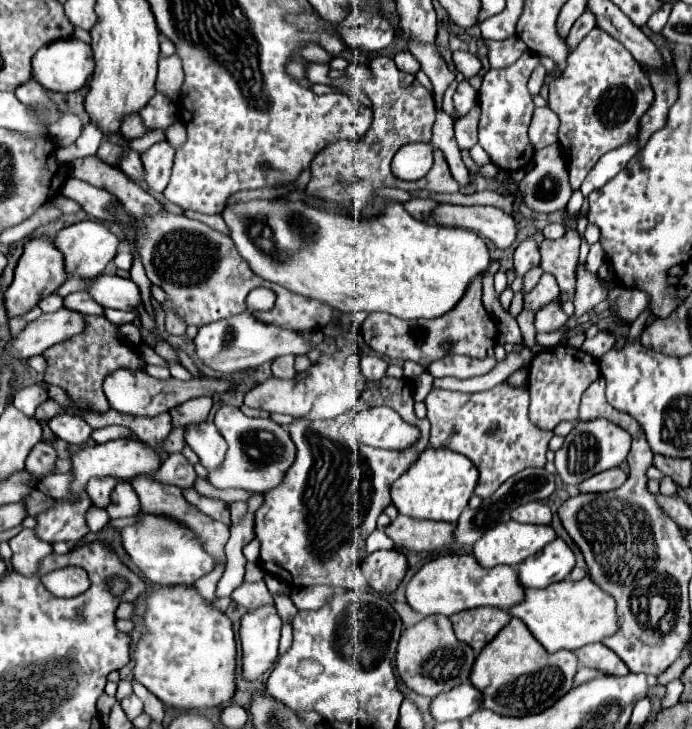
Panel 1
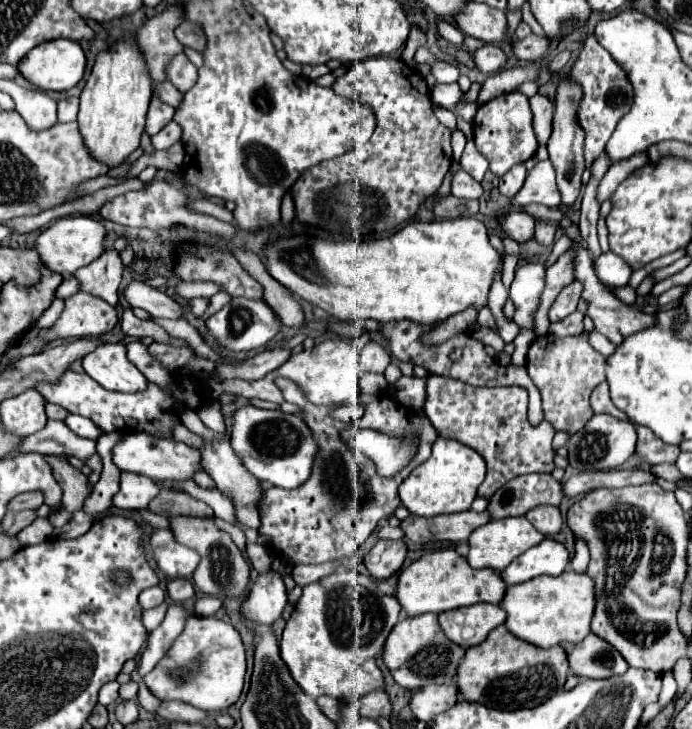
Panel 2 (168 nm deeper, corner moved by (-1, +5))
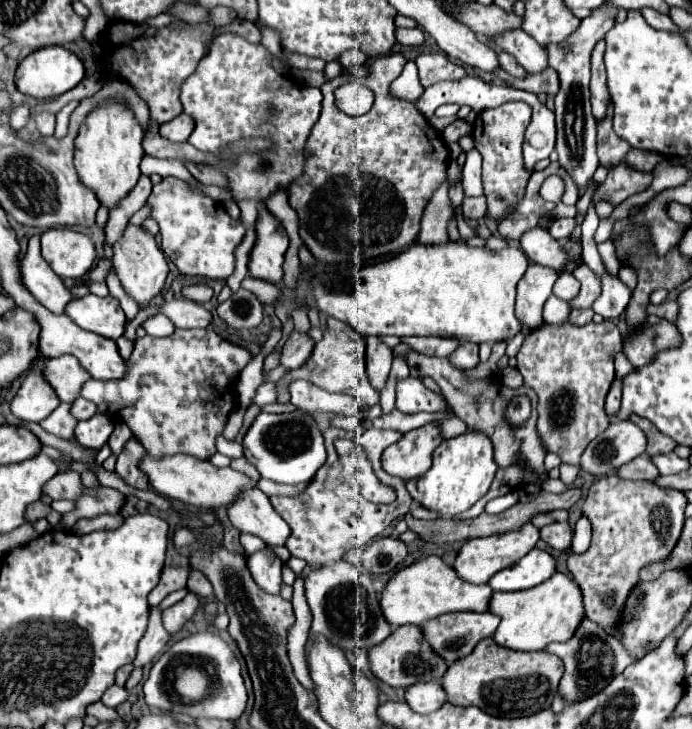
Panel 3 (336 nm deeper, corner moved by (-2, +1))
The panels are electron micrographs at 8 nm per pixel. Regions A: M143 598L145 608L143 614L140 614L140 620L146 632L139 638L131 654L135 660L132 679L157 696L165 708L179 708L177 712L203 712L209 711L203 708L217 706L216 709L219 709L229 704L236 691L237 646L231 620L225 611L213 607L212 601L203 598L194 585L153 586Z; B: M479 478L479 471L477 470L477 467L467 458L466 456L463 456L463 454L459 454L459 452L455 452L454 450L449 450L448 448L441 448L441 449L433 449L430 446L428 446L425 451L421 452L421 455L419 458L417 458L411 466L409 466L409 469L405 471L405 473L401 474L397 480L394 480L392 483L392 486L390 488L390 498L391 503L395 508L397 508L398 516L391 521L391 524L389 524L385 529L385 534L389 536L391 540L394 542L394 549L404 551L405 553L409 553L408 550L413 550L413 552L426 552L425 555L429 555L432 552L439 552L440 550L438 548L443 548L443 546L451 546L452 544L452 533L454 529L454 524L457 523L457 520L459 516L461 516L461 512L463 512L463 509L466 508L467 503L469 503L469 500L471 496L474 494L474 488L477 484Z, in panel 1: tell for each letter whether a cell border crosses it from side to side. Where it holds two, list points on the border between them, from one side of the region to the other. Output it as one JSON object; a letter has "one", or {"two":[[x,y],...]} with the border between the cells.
{"A":"one","B":{"two":[[398,514],[402,513],[417,519],[449,522],[453,525]]}}

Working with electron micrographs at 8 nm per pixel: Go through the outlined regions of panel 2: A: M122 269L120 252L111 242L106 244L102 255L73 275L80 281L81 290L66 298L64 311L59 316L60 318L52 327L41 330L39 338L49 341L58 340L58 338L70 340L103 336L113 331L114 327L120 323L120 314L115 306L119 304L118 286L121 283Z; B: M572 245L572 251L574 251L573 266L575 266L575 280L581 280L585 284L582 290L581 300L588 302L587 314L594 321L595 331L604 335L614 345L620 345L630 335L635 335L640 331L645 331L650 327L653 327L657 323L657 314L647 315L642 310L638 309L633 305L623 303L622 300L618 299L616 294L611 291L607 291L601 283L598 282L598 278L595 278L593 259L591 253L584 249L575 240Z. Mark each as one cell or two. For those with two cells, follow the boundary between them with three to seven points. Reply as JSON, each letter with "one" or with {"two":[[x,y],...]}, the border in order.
{"A":{"two":[[81,290],[103,298],[114,306]]},"B":"one"}

